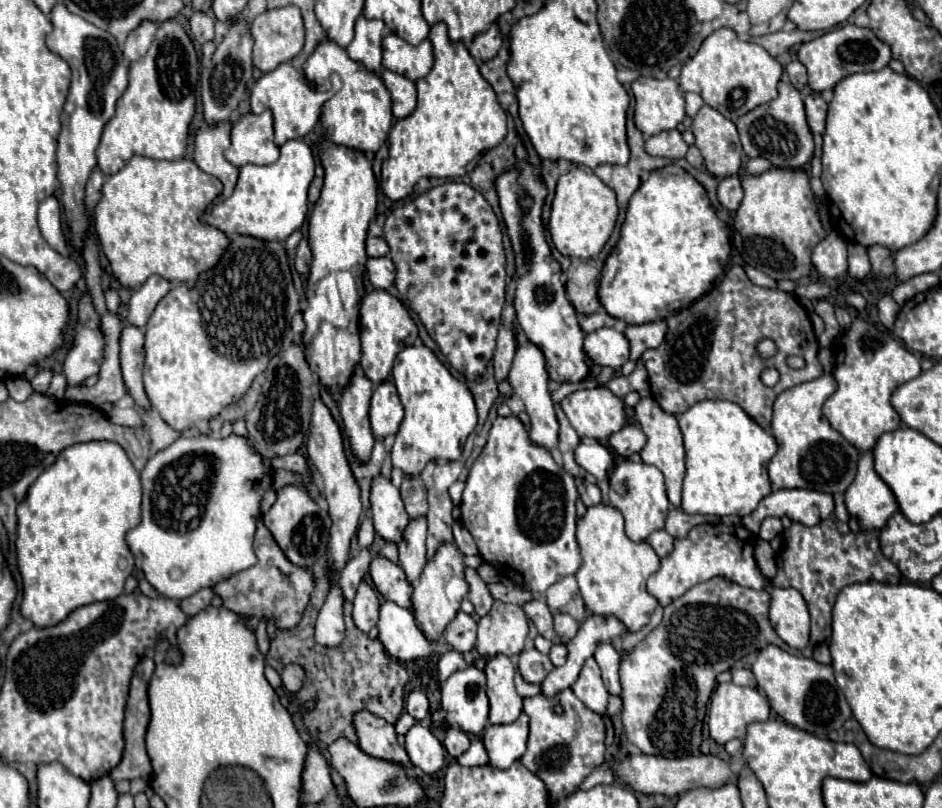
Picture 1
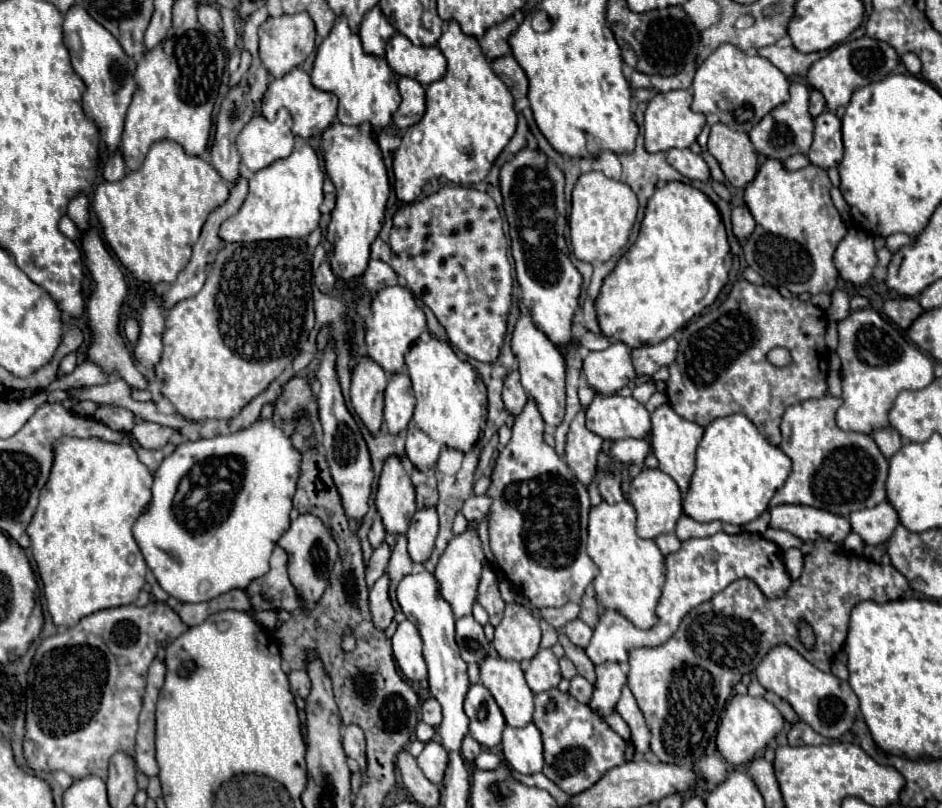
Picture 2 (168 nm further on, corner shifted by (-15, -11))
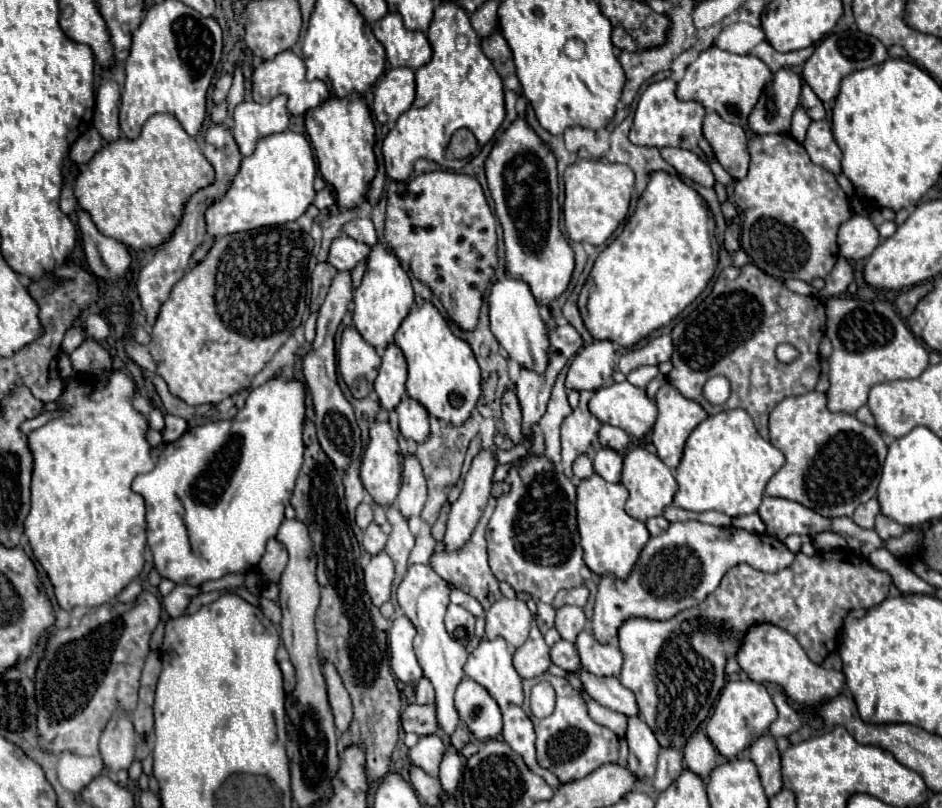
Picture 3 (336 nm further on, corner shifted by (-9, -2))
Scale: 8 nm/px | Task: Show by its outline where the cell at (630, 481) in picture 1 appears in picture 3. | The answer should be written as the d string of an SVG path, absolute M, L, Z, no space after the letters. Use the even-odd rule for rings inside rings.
M635 446L625 454L621 484L629 490L625 512L641 522L645 522L651 516L661 516L663 508L671 504L673 494L677 492L677 482L669 466L665 466L657 454L647 452L643 446Z

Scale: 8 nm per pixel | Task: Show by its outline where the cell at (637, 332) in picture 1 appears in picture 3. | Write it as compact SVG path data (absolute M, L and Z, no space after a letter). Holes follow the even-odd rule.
M663 334L663 336L651 338L643 348L625 352L625 354L619 358L617 368L619 368L623 374L629 374L631 370L635 370L635 368L639 368L639 366L647 366L647 364L657 366L657 364L661 364L661 362L667 362L667 360L671 360L671 354L673 354L671 336L669 336L669 334Z

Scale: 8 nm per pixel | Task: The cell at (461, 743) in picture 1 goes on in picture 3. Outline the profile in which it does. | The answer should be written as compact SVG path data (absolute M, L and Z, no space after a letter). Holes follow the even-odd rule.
M457 728L453 734L451 734L451 744L457 752L461 752L461 748L469 742L469 734L463 730L463 728Z

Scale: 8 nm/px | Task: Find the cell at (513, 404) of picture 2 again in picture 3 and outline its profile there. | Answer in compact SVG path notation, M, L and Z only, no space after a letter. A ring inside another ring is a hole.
M507 390L501 402L503 408L503 428L505 434L511 438L513 444L523 442L523 430L521 430L521 406L513 390Z

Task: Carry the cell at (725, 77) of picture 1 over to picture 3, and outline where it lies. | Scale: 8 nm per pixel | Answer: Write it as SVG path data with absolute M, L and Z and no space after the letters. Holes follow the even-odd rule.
M709 48L703 50L699 58L685 68L685 76L677 82L675 94L679 100L695 100L703 104L707 110L717 112L731 124L745 126L753 106L759 100L761 90L765 88L765 84L769 84L769 80L771 70L757 56L737 56L719 48Z

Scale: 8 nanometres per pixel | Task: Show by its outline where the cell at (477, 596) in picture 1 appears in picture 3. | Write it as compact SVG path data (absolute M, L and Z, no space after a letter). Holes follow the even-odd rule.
M489 498L487 506L485 506L485 512L483 512L483 516L481 516L475 532L471 534L471 538L465 542L463 548L459 548L459 550L445 550L445 552L435 554L435 556L431 558L433 570L435 570L449 586L459 588L459 590L471 594L473 598L477 598L477 600L481 602L481 606L483 606L485 610L489 610L489 606L491 606L493 602L497 602L497 600L503 598L503 594L501 594L501 590L499 590L497 578L489 572L487 548L485 548L485 526L487 526L487 522L489 522L489 516L493 514L493 508L495 508L495 498Z

